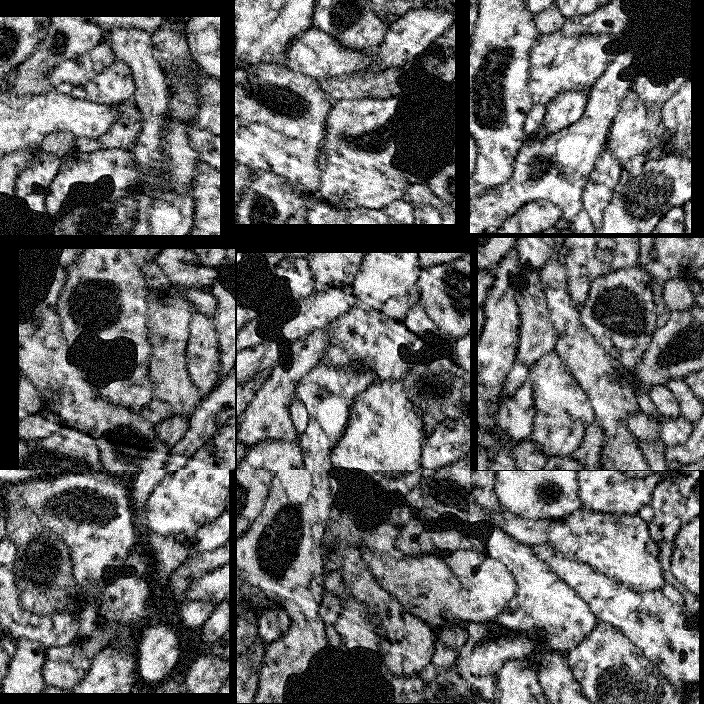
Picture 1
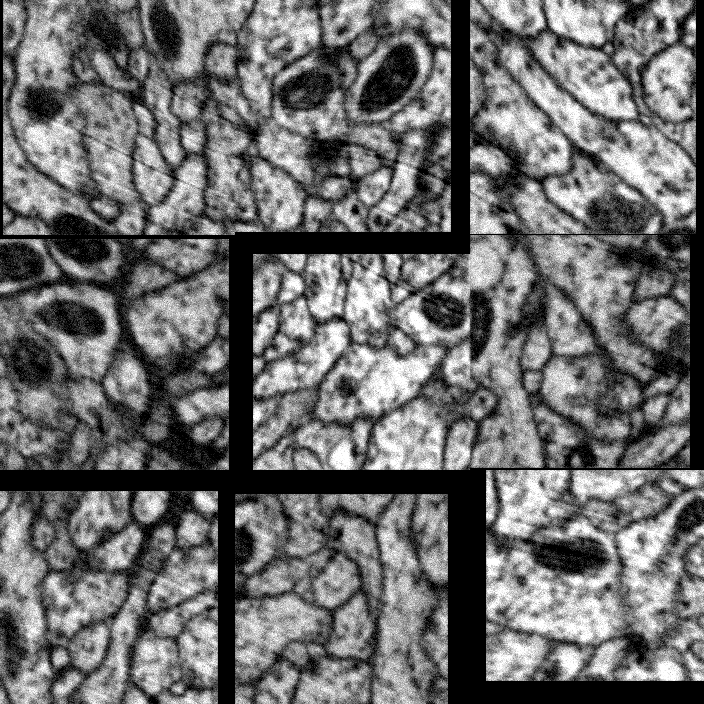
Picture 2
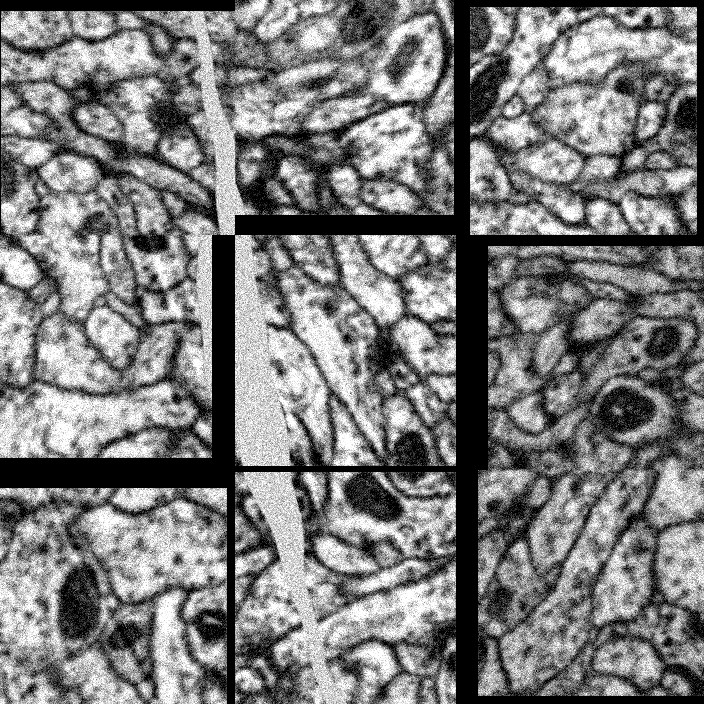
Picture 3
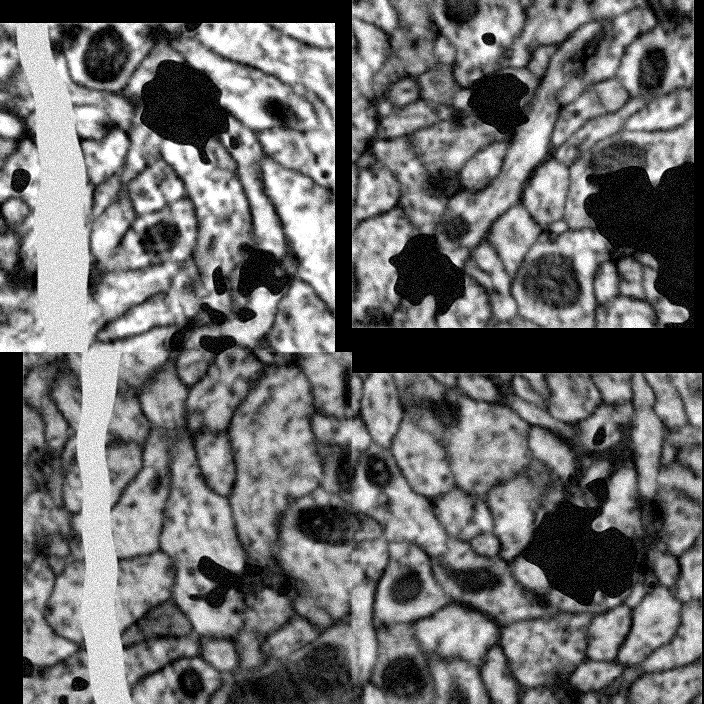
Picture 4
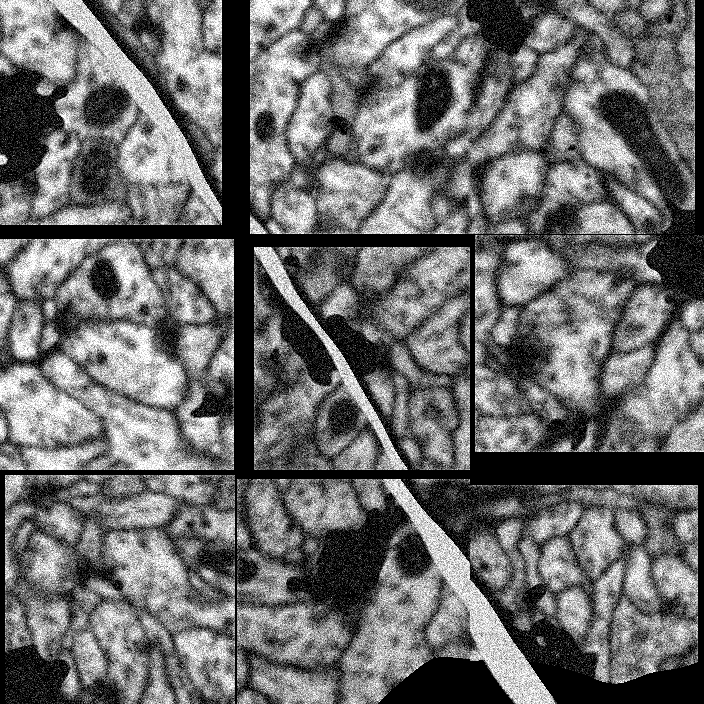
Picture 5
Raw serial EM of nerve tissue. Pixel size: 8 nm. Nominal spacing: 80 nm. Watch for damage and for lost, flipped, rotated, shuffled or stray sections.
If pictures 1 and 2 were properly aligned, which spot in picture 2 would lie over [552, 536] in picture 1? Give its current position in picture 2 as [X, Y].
[519, 44]

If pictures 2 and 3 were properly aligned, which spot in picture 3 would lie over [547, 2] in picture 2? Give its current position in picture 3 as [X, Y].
[688, 523]

